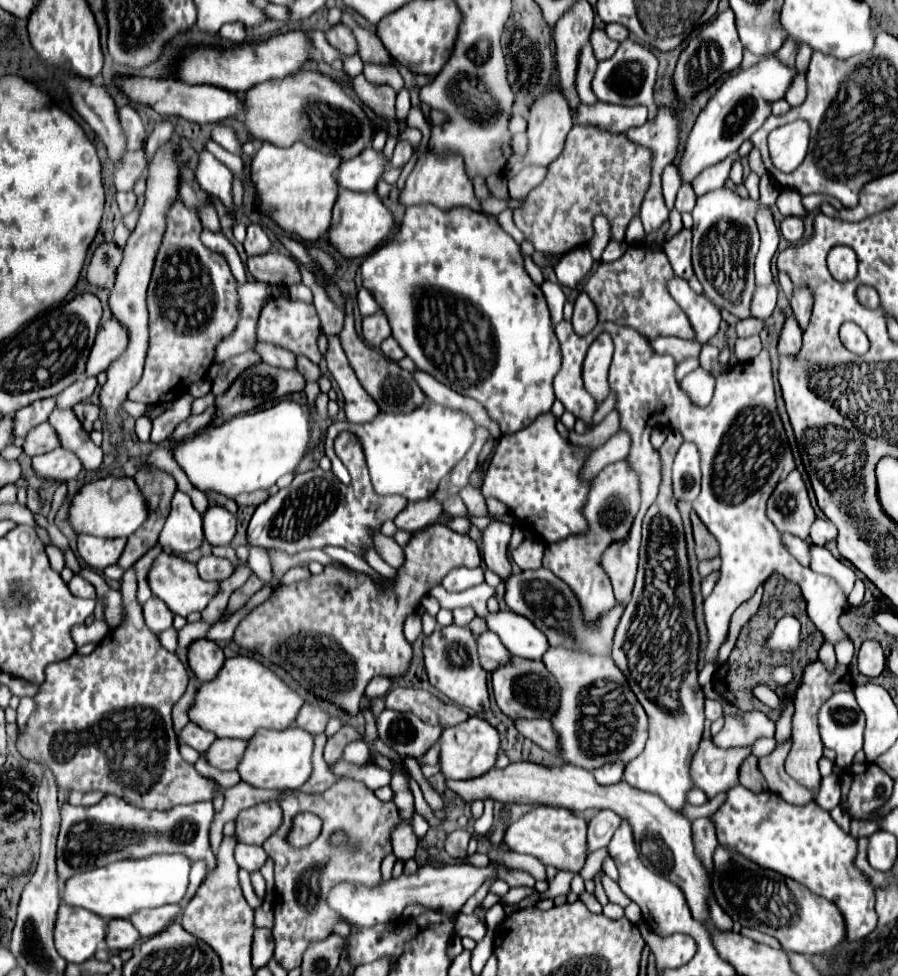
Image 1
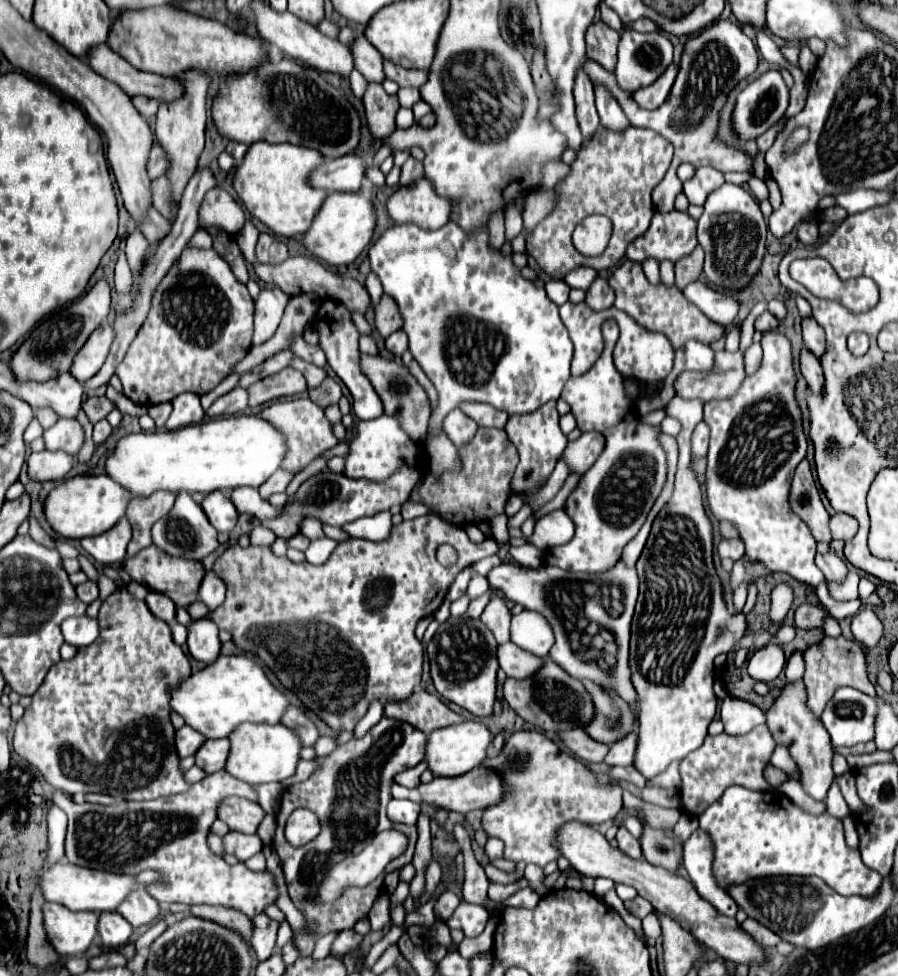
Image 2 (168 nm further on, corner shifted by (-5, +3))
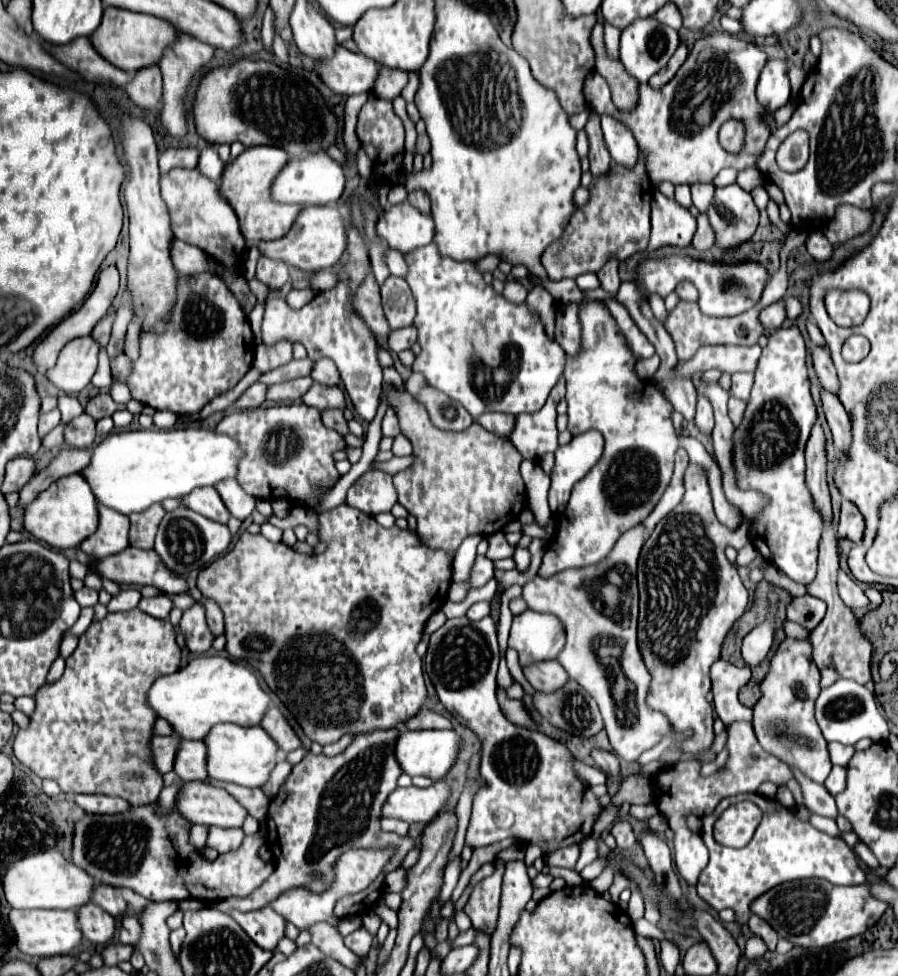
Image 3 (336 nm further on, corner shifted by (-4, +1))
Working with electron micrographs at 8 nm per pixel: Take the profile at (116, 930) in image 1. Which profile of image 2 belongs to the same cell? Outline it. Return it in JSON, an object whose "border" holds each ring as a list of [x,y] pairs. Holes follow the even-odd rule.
{"border":[[[102,913],[98,921],[98,937],[104,947],[116,949],[128,943],[132,935],[132,925],[120,913]]]}

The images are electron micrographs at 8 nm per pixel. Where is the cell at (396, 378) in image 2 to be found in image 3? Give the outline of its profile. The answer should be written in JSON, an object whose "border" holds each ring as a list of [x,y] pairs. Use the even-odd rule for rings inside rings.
{"border":[[[389,387],[389,405],[395,407],[401,433],[413,443],[415,461],[411,467],[393,475],[399,503],[417,519],[417,535],[423,545],[441,549],[453,557],[469,535],[493,535],[515,521],[527,507],[525,483],[519,473],[523,461],[515,445],[473,423],[461,433],[433,427],[425,407],[407,391],[397,393]]]}

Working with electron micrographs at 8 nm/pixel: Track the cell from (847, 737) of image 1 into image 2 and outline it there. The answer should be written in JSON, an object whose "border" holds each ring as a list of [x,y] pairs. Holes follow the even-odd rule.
{"border":[[[840,687],[828,701],[822,723],[832,737],[832,745],[852,747],[874,739],[874,699],[852,687]]]}

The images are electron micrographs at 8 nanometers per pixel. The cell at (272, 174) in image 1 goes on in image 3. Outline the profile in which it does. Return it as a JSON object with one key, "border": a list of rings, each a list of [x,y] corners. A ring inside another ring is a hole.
{"border":[[[247,147],[237,159],[233,159],[223,169],[219,193],[235,209],[241,235],[247,243],[279,239],[281,235],[285,235],[285,231],[289,231],[289,225],[293,225],[293,219],[301,209],[297,205],[279,205],[273,203],[273,199],[269,199],[269,183],[273,183],[273,175],[281,171],[287,159],[289,157],[279,147]]]}

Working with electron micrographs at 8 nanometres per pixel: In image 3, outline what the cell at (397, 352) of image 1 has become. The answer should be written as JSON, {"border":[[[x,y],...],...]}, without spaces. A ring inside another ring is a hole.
{"border":[[[413,325],[405,327],[401,331],[391,331],[391,335],[389,335],[389,349],[399,353],[403,349],[411,349],[415,341],[417,341],[417,329]]]}

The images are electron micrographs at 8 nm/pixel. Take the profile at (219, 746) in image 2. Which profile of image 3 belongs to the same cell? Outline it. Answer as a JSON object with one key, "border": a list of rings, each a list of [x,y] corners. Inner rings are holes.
{"border":[[[181,741],[175,753],[173,771],[183,781],[195,781],[195,779],[207,779],[205,771],[205,743],[201,741]]]}

